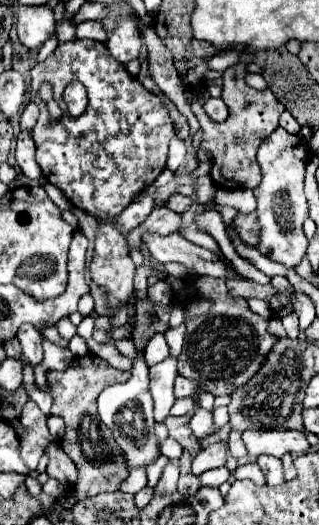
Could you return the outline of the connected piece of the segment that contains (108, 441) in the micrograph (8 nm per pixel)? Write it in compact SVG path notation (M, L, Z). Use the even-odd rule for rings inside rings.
M88 353L82 357L74 357L66 371L46 373L46 381L50 387L50 395L54 397L52 415L62 417L66 423L66 433L60 439L60 447L78 467L78 481L74 487L76 499L82 501L86 497L94 497L104 491L116 491L120 483L128 477L128 467L126 461L120 459L112 433L106 427L98 427L96 397L104 387L128 381L128 371L114 369L108 361Z

